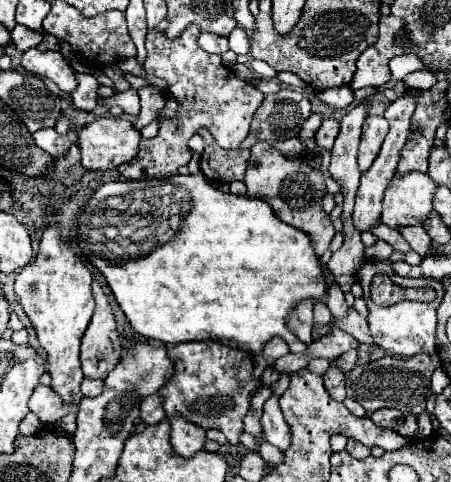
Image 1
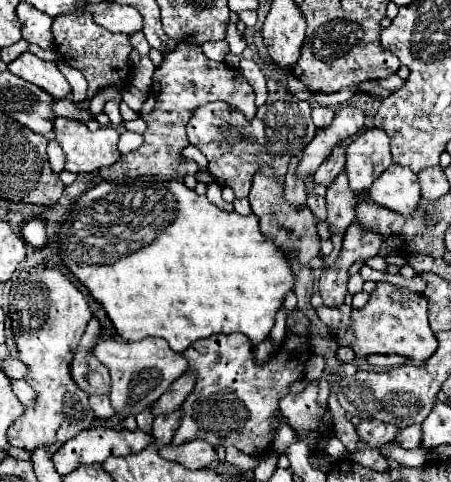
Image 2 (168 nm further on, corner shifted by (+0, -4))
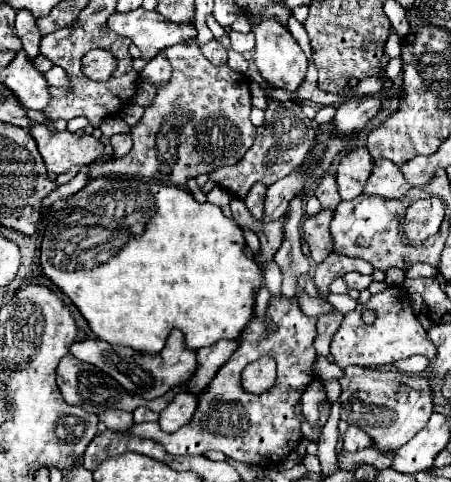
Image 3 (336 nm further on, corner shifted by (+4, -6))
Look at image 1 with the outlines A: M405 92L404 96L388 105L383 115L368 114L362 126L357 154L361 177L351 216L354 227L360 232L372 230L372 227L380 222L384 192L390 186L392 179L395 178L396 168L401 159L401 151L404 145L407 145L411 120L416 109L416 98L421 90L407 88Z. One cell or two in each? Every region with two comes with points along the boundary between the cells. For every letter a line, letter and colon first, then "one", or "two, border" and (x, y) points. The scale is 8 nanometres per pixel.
A: two, border (383, 115), (388, 123), (388, 131), (375, 159), (366, 170), (361, 172)

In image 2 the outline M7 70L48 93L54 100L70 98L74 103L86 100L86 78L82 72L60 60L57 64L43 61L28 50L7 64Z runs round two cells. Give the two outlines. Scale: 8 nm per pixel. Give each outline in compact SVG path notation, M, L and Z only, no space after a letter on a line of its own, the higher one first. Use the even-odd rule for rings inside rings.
M28 50L7 64L7 70L48 93L54 100L70 98L71 87L56 63L43 61Z
M63 60L57 63L58 69L66 77L68 84L71 87L70 100L74 103L79 103L86 100L87 87L86 78L82 75L82 72L78 71L74 67L66 64Z

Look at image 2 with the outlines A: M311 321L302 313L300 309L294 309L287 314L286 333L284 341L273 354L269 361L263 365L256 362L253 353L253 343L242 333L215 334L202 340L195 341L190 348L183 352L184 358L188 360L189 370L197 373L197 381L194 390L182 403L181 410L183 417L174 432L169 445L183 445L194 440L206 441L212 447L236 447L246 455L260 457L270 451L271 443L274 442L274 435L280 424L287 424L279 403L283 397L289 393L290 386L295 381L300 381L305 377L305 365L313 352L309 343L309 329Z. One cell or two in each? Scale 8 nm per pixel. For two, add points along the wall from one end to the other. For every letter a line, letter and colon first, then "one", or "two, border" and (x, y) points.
A: one

